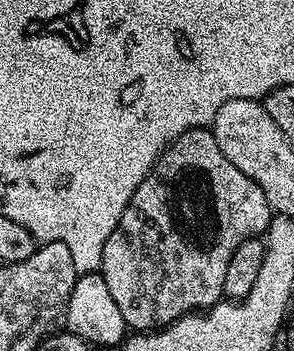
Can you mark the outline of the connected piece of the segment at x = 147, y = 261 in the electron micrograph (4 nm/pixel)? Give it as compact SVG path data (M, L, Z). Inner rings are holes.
M210 127L194 128L181 138L177 138L159 156L150 176L146 176L137 186L117 230L109 234L105 242L103 267L101 274L109 294L121 309L121 318L125 318L132 333L154 332L166 328L182 316L202 313L224 299L225 270L233 250L241 242L259 238L271 225L273 213L261 186L253 182L217 146L217 138Z

